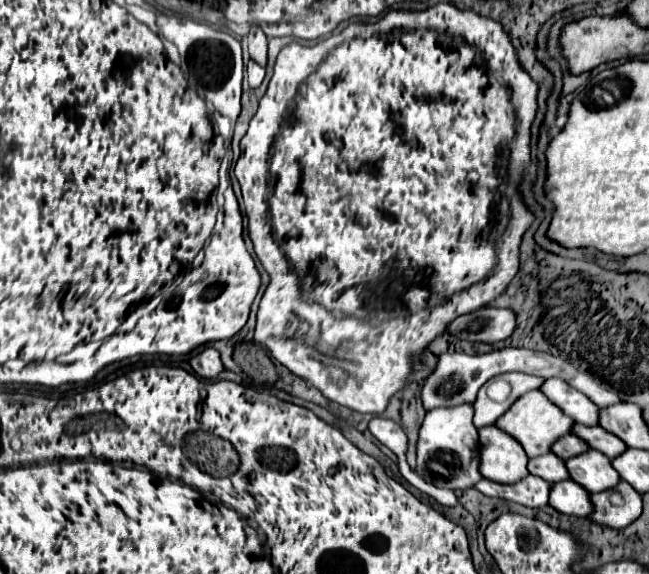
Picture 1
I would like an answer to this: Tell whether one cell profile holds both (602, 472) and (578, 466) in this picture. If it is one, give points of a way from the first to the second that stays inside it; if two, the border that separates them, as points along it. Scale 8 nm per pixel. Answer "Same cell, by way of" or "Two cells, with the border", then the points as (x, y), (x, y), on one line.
Same cell, by way of (591, 472)

